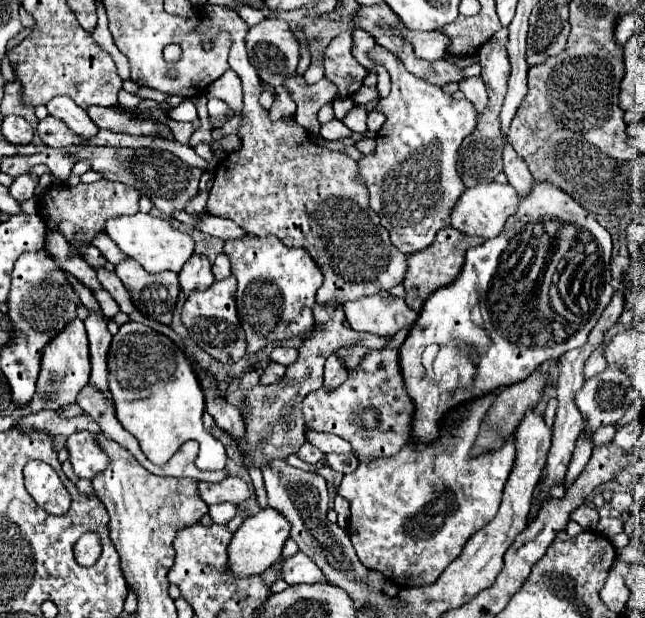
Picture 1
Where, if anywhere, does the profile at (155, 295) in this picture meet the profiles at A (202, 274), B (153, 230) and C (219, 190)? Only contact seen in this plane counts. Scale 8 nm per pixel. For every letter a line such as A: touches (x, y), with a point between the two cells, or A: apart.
A: touches (178, 280)
B: touches (147, 270)
C: apart

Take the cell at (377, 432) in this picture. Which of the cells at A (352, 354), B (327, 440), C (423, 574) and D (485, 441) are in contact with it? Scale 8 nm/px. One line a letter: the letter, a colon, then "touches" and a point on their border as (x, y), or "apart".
A: touches (359, 360)
B: touches (334, 434)
C: touches (387, 456)
D: apart

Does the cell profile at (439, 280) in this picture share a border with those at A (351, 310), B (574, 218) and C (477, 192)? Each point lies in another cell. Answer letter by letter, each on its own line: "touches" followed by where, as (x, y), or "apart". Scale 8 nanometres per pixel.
A: touches (408, 306)
B: touches (454, 277)
C: touches (466, 233)

